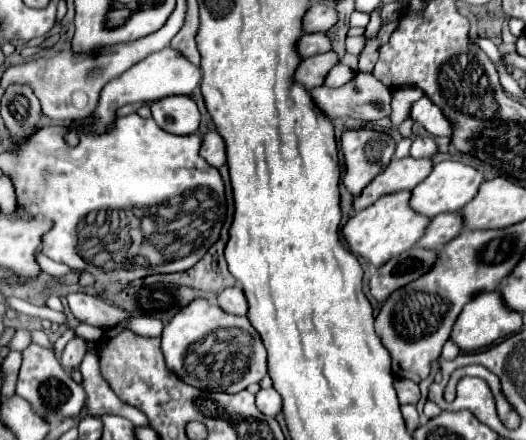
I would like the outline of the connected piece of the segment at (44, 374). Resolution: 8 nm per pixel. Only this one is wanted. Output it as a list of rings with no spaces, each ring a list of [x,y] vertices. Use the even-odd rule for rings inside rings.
[[[30,344],[22,354],[24,354],[24,360],[22,360],[22,368],[18,374],[16,394],[26,398],[34,406],[34,410],[38,410],[50,424],[58,424],[64,418],[78,416],[82,406],[86,404],[86,392],[60,366],[54,352],[48,348],[42,348],[38,344]]]

